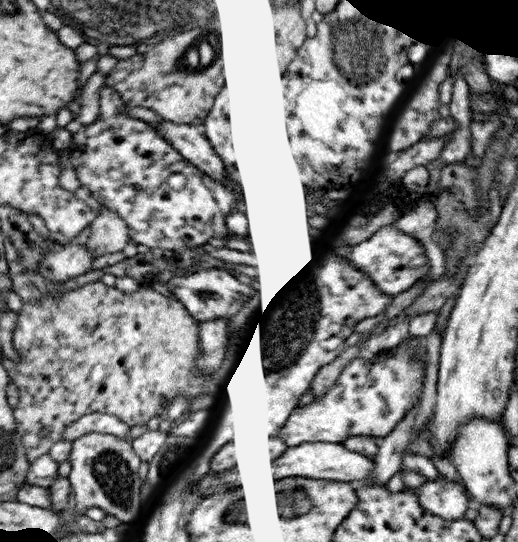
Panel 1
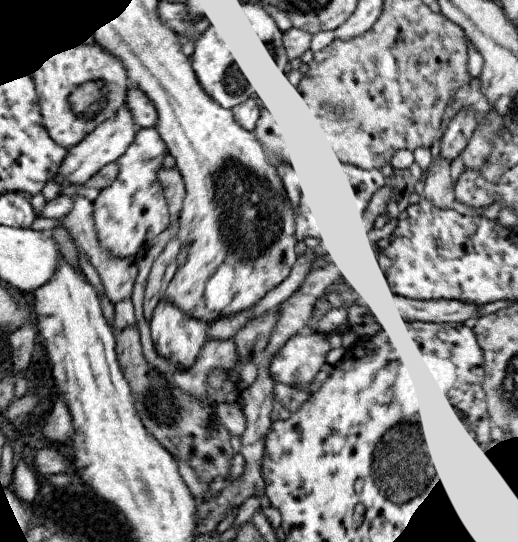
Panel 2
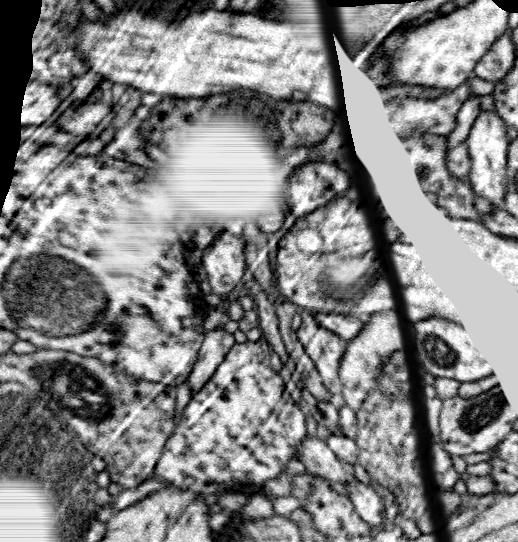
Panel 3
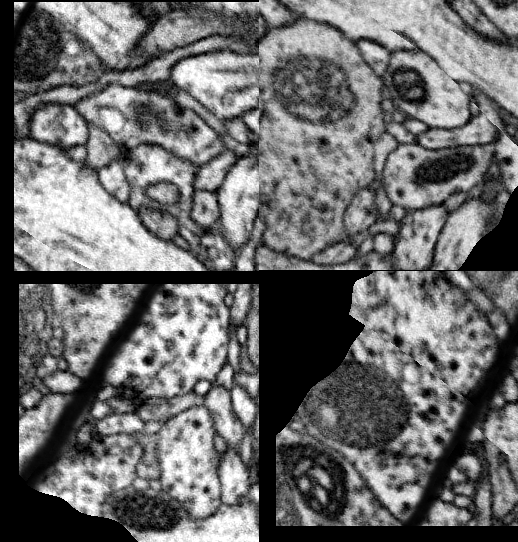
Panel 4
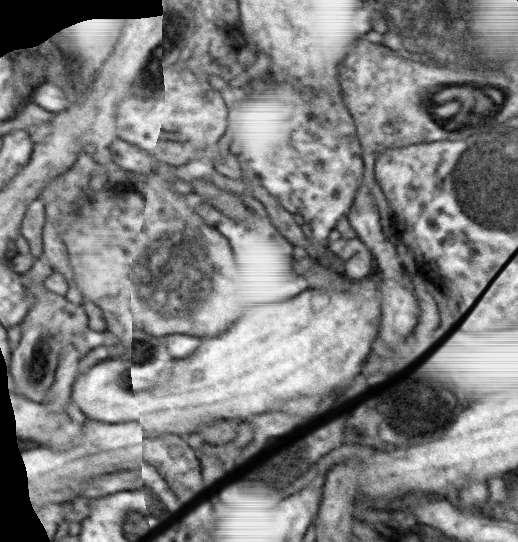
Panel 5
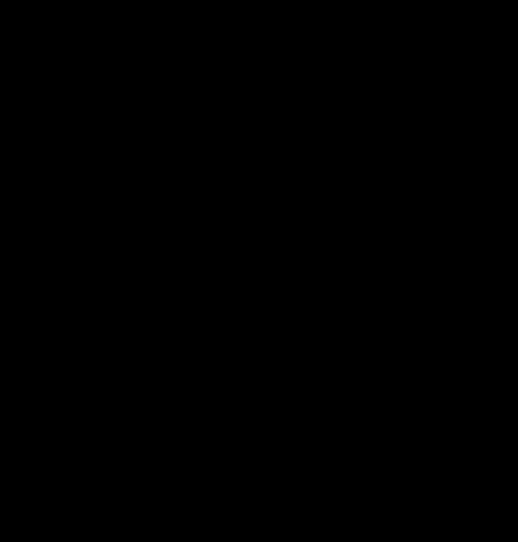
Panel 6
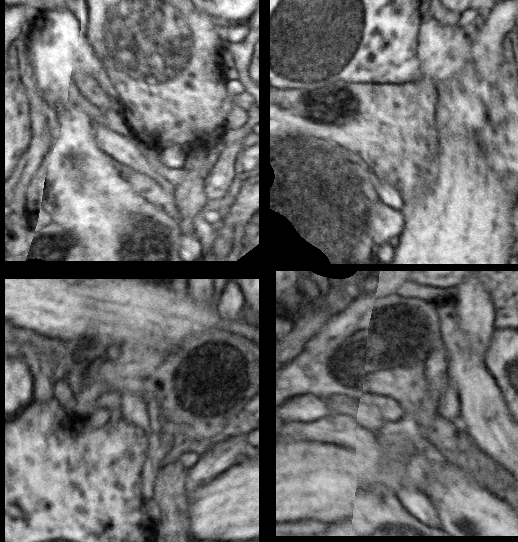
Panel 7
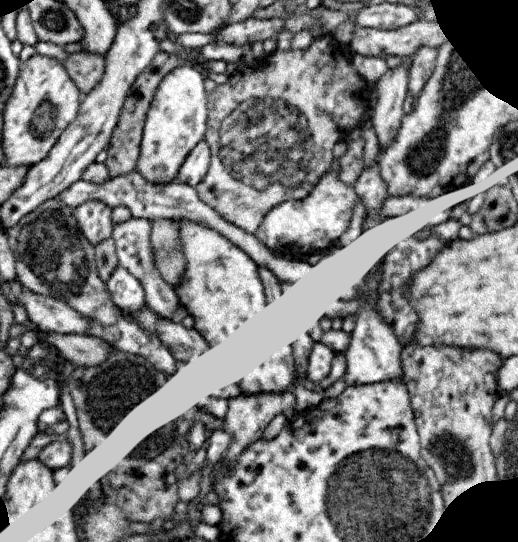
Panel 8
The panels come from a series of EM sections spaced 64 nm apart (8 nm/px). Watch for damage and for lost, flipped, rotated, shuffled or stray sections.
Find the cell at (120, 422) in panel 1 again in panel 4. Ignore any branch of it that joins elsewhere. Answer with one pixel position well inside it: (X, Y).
(361, 213)

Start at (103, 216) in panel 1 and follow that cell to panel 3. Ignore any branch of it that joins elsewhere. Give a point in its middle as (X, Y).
(317, 457)

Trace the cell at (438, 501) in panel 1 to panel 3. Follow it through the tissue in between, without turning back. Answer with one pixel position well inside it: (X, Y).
(492, 66)

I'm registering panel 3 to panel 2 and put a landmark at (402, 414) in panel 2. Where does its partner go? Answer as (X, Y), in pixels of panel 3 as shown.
(110, 312)

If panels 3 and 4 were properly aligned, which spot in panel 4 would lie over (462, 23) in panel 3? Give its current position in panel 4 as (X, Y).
(253, 68)

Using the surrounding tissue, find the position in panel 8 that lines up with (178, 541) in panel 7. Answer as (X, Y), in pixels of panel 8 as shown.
(299, 386)

